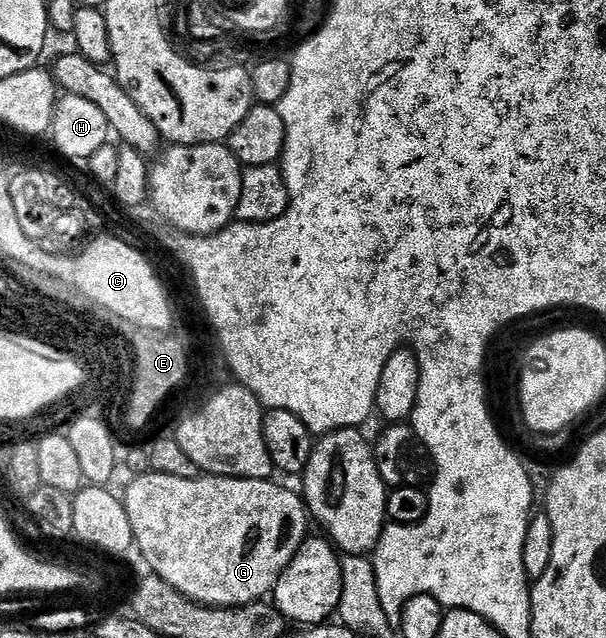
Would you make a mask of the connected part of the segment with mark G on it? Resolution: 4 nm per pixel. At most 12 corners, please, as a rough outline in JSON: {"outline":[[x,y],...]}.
{"outline":[[272,479],[122,491],[151,574],[208,607],[273,594],[310,535]]}

